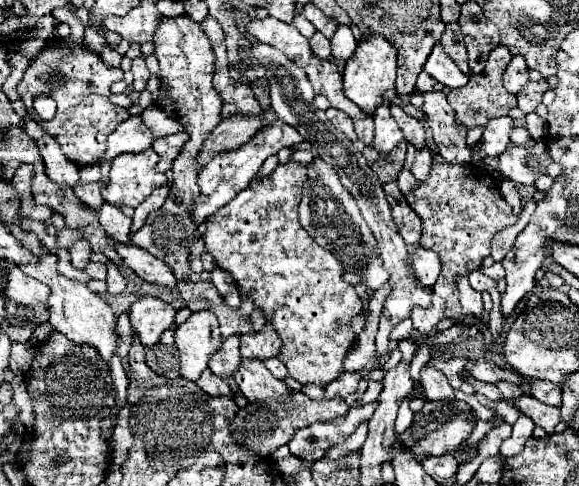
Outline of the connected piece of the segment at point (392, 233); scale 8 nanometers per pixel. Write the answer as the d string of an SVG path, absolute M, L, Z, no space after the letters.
M252 41L252 51L256 55L256 59L266 65L266 77L270 81L270 97L272 97L272 109L274 113L286 121L288 125L294 125L298 129L298 133L302 133L302 137L312 145L312 153L322 157L328 165L332 165L338 171L338 177L342 179L342 185L352 193L352 197L356 199L364 221L368 223L368 227L372 229L372 235L376 239L376 255L382 259L386 271L390 273L390 285L392 291L384 301L384 311L380 317L380 329L376 335L376 353L384 354L388 349L389 333L404 319L410 317L410 311L414 307L422 307L428 309L432 305L432 289L424 287L420 283L420 279L416 277L410 259L408 259L408 247L402 239L402 235L398 233L398 225L392 219L392 211L386 199L386 193L382 189L382 183L378 181L378 175L372 171L372 167L368 165L368 161L364 159L364 155L352 145L352 141L340 133L324 115L324 111L316 109L312 105L314 101L314 91L312 85L306 77L306 73L302 73L302 69L298 69L294 63L290 63L290 59L284 53L278 53L278 49L270 49L268 45L256 43Z

